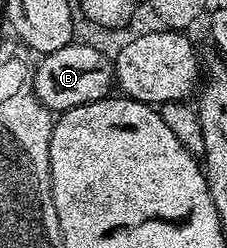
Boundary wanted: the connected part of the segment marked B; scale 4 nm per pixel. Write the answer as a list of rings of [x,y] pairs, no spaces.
[[[73,43],[58,51],[41,56],[40,66],[34,69],[32,82],[38,99],[49,111],[59,115],[66,109],[73,109],[86,103],[101,101],[114,89],[114,61],[94,47]]]

